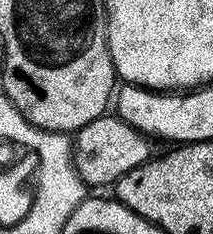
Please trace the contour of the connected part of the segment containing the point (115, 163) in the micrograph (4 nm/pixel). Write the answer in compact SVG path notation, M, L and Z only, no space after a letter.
M106 112L91 120L91 124L83 124L83 128L79 128L72 135L73 166L86 187L112 187L124 174L131 172L131 168L137 168L139 164L154 157L153 145L146 134L139 133L135 128L131 128L131 124Z

